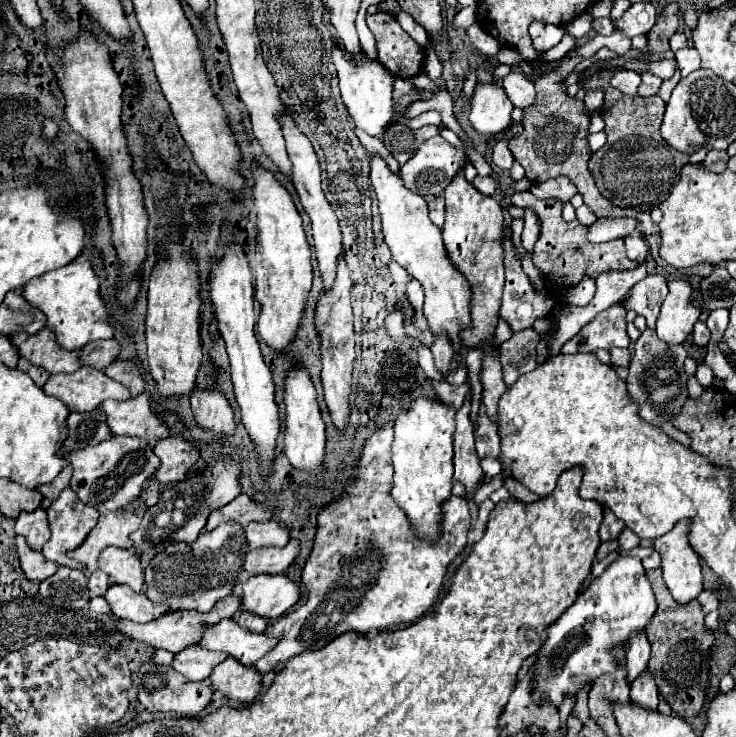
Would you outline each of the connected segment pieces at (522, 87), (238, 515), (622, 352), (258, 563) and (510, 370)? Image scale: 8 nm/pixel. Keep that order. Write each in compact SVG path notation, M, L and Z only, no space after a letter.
M522 73L506 75L504 77L504 91L508 93L508 99L512 101L512 105L518 109L528 109L536 99L534 83Z
M238 495L234 501L230 501L228 505L212 511L208 515L208 523L204 527L204 531L212 531L216 529L218 525L222 523L240 523L240 527L246 527L248 523L256 521L256 523L264 523L264 521L270 521L270 511L250 503L250 499L246 495Z
M614 347L614 349L610 349L610 355L612 355L612 363L614 363L614 365L626 367L626 365L630 363L630 351L628 351L628 349L618 349L618 347Z
M290 539L286 547L262 547L252 549L246 555L244 571L248 575L278 575L288 569L288 565L294 563L298 555L298 539Z
M524 329L514 333L508 341L500 345L500 363L506 385L512 385L512 381L516 381L520 375L536 367L538 343L540 343L540 335L534 329Z

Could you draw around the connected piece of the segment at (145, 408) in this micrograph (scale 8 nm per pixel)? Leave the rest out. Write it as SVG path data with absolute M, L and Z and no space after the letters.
M146 395L128 401L108 399L100 405L100 411L106 415L112 437L144 437L148 443L168 437L168 427L154 415Z

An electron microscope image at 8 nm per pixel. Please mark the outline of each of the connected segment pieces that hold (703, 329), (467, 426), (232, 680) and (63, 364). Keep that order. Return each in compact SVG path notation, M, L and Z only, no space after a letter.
M698 321L698 323L694 325L692 337L694 337L694 343L696 343L698 347L706 347L708 341L710 341L710 329L708 329L702 321Z
M470 391L456 411L456 433L454 433L454 479L464 483L468 495L484 479L480 459L474 447L474 425L470 421Z
M226 657L220 665L214 667L210 675L210 685L214 691L222 693L228 701L250 703L260 691L262 675L254 667L244 667L236 659Z
M42 329L34 335L18 333L12 335L10 341L22 357L26 357L32 365L46 369L50 375L72 373L82 367L78 361L78 351L66 351L56 345L52 329Z

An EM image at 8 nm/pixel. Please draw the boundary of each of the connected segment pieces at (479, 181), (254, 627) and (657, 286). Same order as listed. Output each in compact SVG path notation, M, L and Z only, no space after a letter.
M476 177L474 181L472 181L472 185L476 187L476 189L480 189L480 193L484 193L484 195L492 195L494 191L496 191L496 181L492 179L492 177Z
M238 613L238 615L240 615L238 625L252 631L252 633L262 633L266 629L266 625L268 625L268 621L264 621L258 615L252 615L252 613Z
M648 275L646 279L642 279L640 283L636 283L632 287L632 295L624 307L634 309L637 315L646 317L648 329L654 331L658 311L660 311L662 301L666 299L666 295L668 295L666 277L664 275Z

